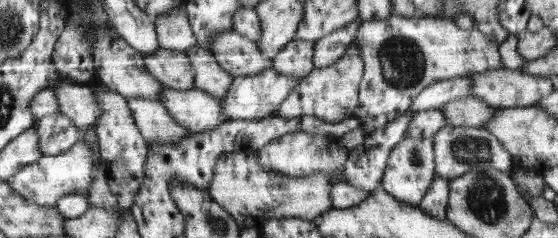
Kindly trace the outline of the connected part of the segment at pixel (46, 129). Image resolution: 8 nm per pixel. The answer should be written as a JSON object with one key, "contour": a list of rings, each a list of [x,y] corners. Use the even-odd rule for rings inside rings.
{"contour":[[[60,111],[35,120],[32,129],[39,136],[43,156],[65,153],[82,138],[81,130]]]}

